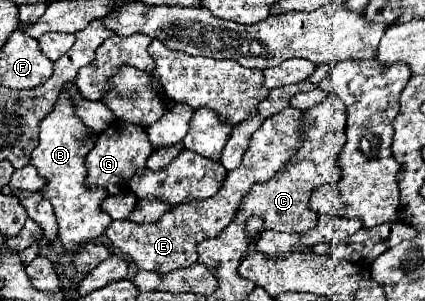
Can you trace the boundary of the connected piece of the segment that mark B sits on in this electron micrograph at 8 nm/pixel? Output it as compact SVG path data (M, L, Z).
M60 92L54 112L46 116L40 124L40 144L32 152L32 166L42 178L46 178L46 188L42 188L40 192L54 206L54 214L60 228L58 236L68 250L76 250L86 242L96 240L112 222L110 216L100 210L100 202L108 196L108 192L104 188L86 186L84 158L96 144L96 140L96 134L86 128L82 120L78 120L72 96L68 92Z

